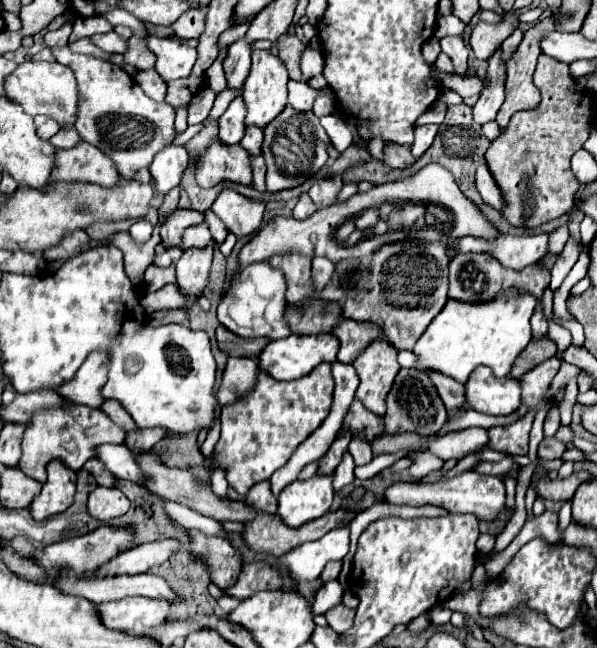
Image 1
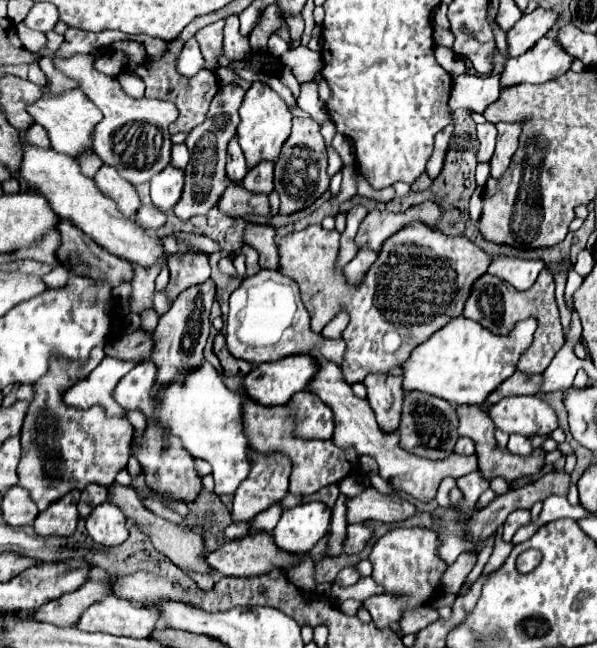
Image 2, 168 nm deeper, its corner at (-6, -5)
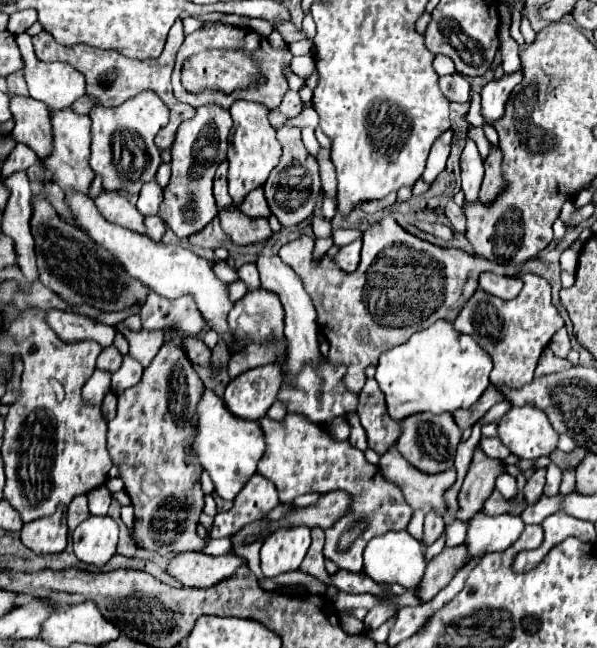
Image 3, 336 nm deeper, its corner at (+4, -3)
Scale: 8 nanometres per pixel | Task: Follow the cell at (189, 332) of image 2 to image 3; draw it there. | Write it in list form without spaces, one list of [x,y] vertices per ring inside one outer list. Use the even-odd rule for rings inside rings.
[[[169,332],[169,338],[161,346],[159,354],[153,358],[149,368],[145,368],[141,382],[117,396],[117,416],[109,420],[107,450],[113,464],[121,470],[125,492],[129,494],[135,508],[133,542],[137,548],[161,556],[171,552],[199,552],[210,540],[210,537],[199,538],[197,534],[199,516],[203,512],[203,466],[197,462],[197,456],[191,450],[193,434],[197,434],[197,402],[201,400],[201,390],[205,390],[205,386],[181,350],[181,340],[183,338],[179,334]]]

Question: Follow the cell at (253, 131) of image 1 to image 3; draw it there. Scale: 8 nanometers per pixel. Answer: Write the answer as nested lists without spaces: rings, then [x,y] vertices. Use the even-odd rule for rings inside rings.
[[[257,188],[253,194],[247,196],[247,200],[241,204],[241,212],[251,218],[269,218],[271,216],[271,210],[263,196],[263,188]]]

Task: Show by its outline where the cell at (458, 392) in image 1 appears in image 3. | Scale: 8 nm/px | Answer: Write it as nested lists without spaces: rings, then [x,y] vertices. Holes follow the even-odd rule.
[[[479,448],[475,450],[473,456],[473,464],[465,476],[465,482],[459,490],[459,510],[455,514],[457,520],[467,522],[469,518],[473,518],[477,512],[481,512],[483,502],[491,496],[493,488],[495,488],[495,478],[499,474],[503,474],[503,464],[501,460],[493,460],[489,456],[485,456]]]

